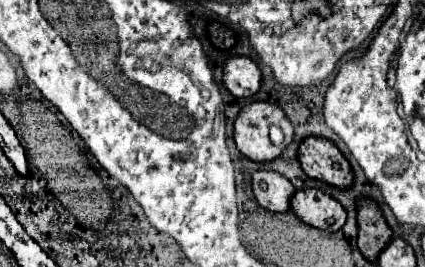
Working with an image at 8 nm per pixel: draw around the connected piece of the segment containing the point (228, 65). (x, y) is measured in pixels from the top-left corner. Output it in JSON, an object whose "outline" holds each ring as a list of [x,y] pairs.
{"outline":[[[232,55],[224,61],[222,83],[234,97],[250,97],[260,89],[260,69],[250,57]]]}

